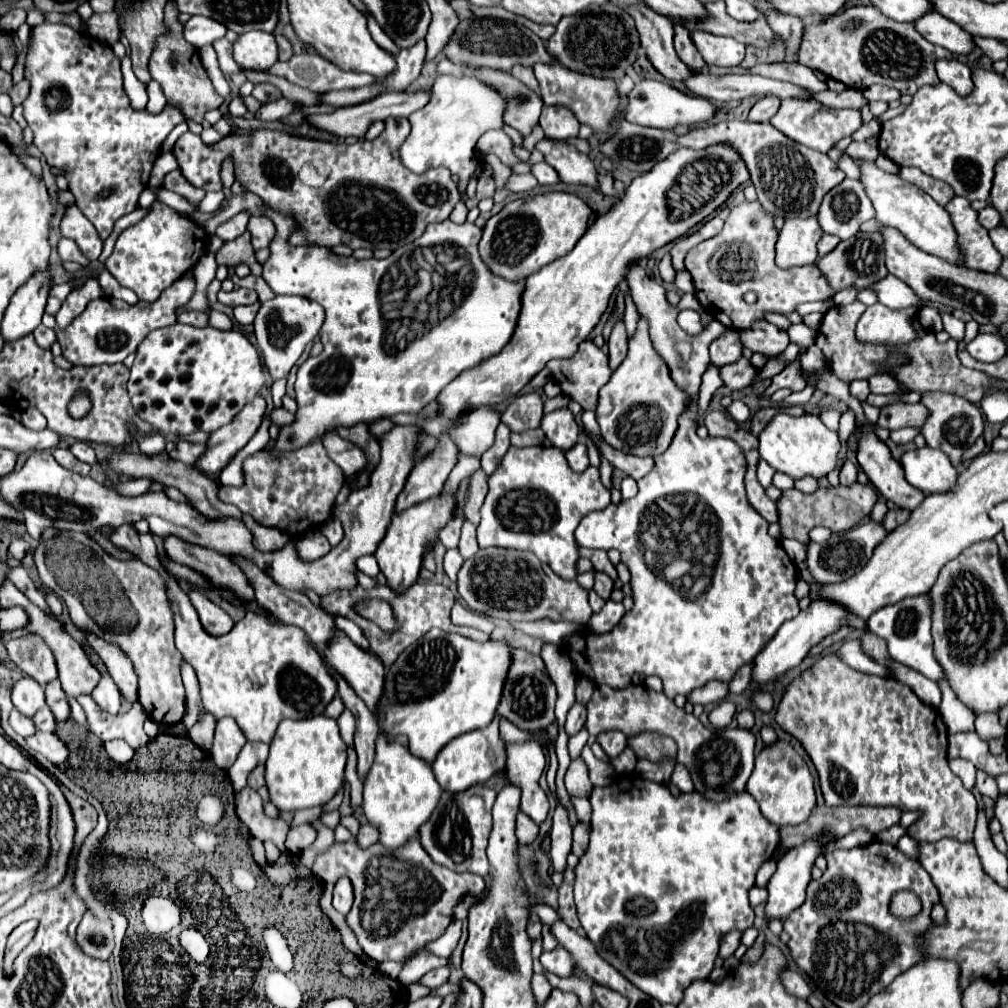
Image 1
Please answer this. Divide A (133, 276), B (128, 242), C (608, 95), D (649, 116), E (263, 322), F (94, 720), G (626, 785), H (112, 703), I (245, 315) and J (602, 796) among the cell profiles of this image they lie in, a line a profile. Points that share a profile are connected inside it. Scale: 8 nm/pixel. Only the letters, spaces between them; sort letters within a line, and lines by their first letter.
A B
C
D
E
F
G J
H
I

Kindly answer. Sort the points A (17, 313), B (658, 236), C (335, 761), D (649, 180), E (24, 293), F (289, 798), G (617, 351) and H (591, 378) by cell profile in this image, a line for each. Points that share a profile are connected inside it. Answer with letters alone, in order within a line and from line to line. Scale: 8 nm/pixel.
A E
B D
C F
G
H

